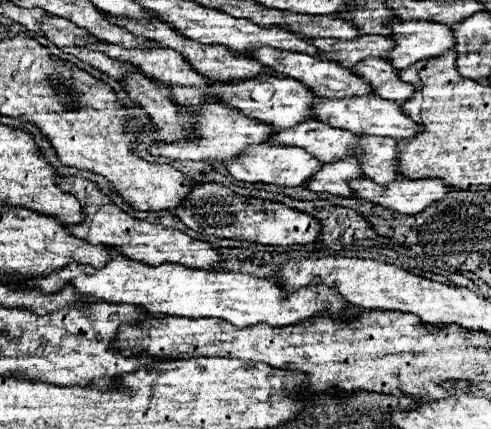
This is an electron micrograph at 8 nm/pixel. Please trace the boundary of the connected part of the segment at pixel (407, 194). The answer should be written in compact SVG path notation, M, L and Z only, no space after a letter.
M359 177L355 181L349 181L349 187L357 199L363 199L405 215L421 213L431 203L441 201L445 193L449 191L449 187L437 179L417 179L417 181L397 179L387 185L379 185L379 183L373 183L371 179Z

